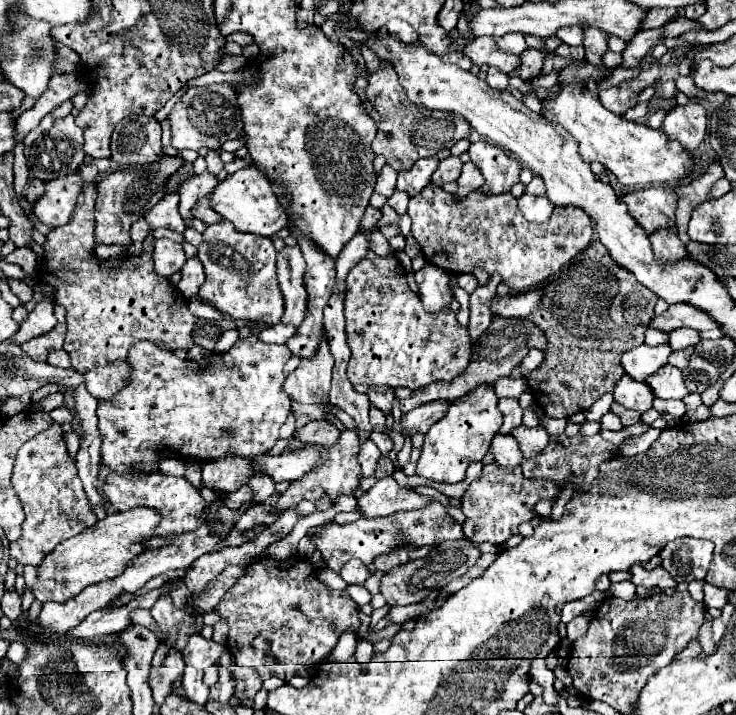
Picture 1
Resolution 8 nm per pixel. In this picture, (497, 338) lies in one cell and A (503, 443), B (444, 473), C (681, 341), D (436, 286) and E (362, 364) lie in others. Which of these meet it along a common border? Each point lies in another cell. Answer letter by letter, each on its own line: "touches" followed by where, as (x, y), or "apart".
A: apart
B: touches (472, 389)
C: apart
D: apart
E: touches (453, 377)

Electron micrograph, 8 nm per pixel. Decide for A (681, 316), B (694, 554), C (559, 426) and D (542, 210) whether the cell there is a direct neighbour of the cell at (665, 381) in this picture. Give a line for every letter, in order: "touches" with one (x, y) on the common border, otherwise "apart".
A: apart
B: apart
C: apart
D: apart

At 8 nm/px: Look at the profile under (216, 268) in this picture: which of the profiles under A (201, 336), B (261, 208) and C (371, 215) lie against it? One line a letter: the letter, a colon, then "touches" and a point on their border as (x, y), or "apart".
A: touches (230, 316)
B: touches (245, 232)
C: apart

